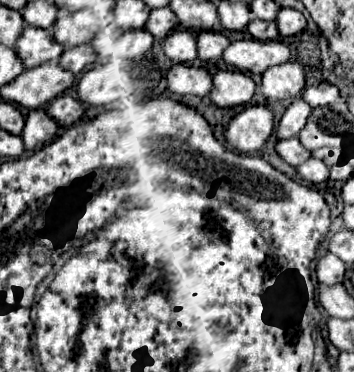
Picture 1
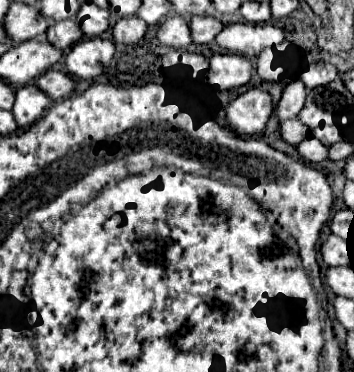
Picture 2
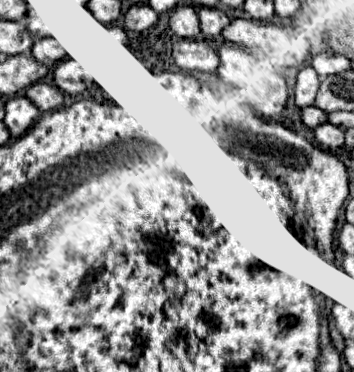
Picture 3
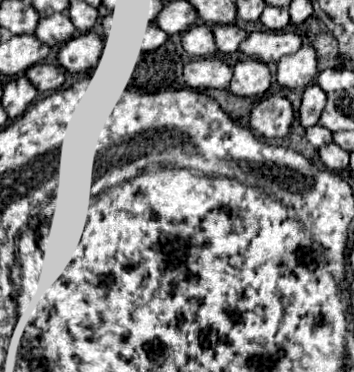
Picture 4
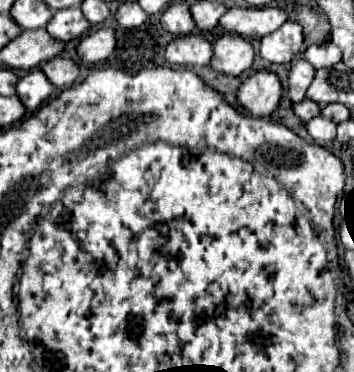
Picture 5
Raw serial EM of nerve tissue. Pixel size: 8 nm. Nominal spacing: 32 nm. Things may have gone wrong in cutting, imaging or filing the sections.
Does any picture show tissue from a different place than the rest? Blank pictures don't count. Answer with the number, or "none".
none

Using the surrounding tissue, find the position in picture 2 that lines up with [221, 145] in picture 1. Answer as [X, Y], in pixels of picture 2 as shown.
[218, 129]

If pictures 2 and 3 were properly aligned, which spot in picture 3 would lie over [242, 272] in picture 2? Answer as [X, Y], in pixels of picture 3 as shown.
[231, 286]

